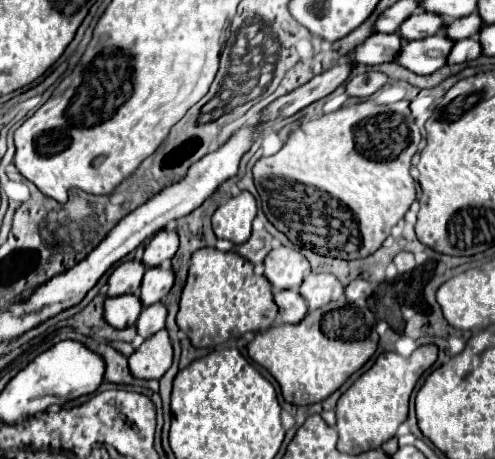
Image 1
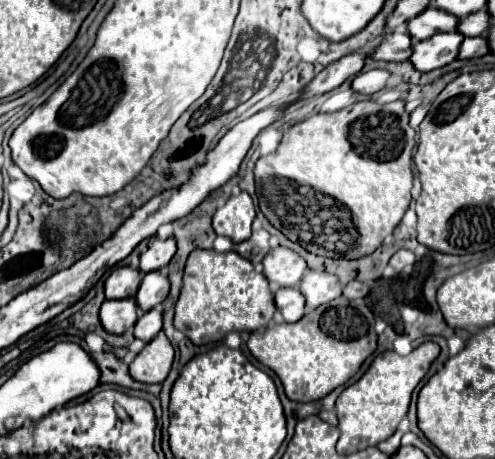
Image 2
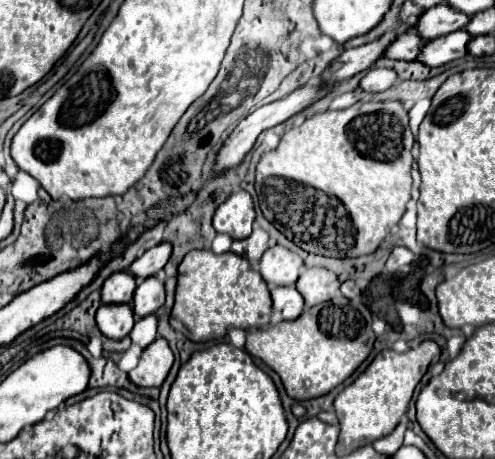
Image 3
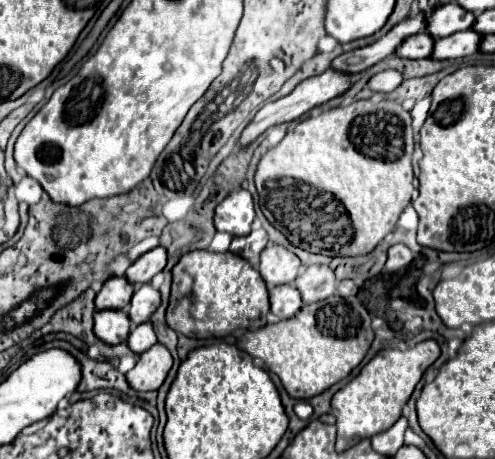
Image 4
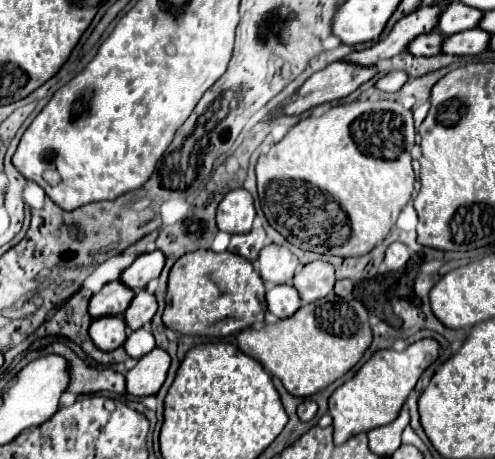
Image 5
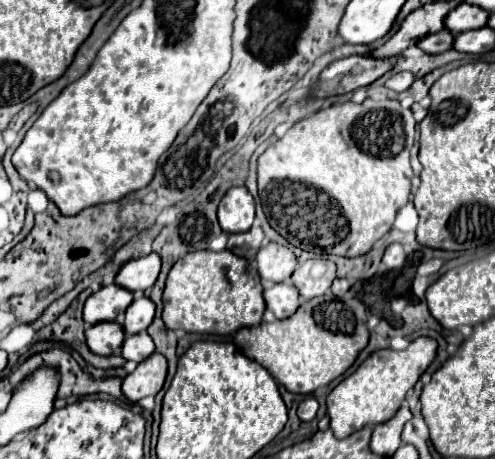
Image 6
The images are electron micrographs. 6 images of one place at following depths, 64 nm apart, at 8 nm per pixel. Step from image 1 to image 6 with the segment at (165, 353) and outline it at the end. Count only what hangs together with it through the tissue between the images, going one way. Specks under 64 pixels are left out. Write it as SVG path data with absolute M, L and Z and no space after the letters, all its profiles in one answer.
M154 352L144 364L138 364L132 374L122 380L122 392L130 402L140 402L146 396L156 396L166 380L166 360Z

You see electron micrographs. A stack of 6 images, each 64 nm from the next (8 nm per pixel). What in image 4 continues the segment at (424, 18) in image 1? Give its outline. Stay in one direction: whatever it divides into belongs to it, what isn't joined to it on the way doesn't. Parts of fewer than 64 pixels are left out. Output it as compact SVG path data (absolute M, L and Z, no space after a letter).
M444 4L436 8L430 18L428 18L428 28L426 32L434 38L444 38L450 36L452 32L460 32L464 28L472 28L476 20L476 14L460 8L460 4Z

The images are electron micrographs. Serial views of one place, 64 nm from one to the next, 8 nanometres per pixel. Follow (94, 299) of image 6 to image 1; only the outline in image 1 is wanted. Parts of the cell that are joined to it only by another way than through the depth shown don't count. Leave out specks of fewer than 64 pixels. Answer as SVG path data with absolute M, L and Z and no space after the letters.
M122 262L110 274L106 294L110 298L122 296L122 294L138 294L142 276L144 276L144 264L142 262Z

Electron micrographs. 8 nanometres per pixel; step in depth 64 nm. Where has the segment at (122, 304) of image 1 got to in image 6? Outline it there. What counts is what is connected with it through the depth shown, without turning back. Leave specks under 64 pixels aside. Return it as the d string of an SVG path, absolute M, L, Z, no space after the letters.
M100 322L86 328L86 344L92 354L112 356L120 352L124 342L124 330L118 322Z

